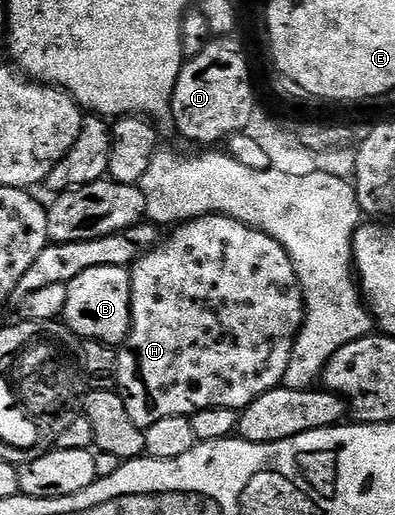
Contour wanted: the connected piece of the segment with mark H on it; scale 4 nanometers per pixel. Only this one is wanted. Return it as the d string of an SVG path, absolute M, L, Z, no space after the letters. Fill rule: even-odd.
M209 214L194 218L191 222L173 227L167 234L170 235L167 238L165 235L133 266L129 267L130 335L122 341L121 346L117 347L114 364L116 389L124 400L124 408L128 408L128 416L132 416L132 424L143 428L156 424L156 420L165 420L167 416L189 416L204 408L228 408L241 412L248 404L252 404L252 400L264 396L264 392L281 386L284 372L288 370L288 360L292 356L294 341L298 330L302 327L304 317L302 289L292 268L292 260L288 252L284 252L281 244L272 240L272 236L223 214Z

